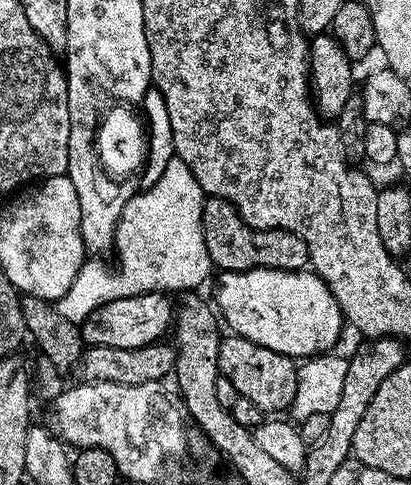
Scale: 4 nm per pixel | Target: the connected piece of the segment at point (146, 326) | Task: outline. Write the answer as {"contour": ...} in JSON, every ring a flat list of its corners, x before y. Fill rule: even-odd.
{"contour":[[144,292,141,296,119,298,99,306,80,325,80,336,89,346,107,346,115,350,135,350,158,343,173,326,175,304,166,293]]}

